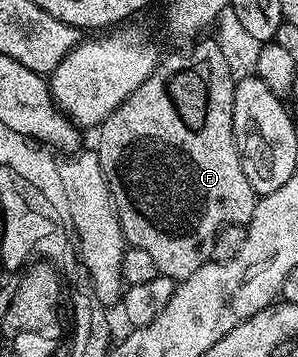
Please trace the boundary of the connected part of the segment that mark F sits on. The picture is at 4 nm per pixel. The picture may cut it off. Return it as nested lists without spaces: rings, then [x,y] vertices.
[[[207,39],[204,43],[199,43],[196,47],[181,52],[180,55],[171,55],[166,59],[167,56],[158,64],[151,76],[139,88],[133,90],[132,95],[124,100],[115,111],[109,113],[103,123],[97,127],[97,132],[99,132],[97,154],[101,161],[101,169],[105,173],[105,181],[111,190],[115,212],[119,215],[119,224],[123,230],[124,239],[130,246],[145,249],[145,253],[150,253],[153,261],[157,264],[160,275],[182,281],[193,277],[193,273],[197,273],[197,269],[201,269],[206,263],[212,262],[214,255],[211,254],[215,251],[215,238],[218,237],[219,230],[222,227],[227,227],[230,223],[246,225],[251,222],[257,196],[245,177],[245,169],[241,169],[241,157],[235,144],[233,93],[235,92],[237,79],[236,76],[231,76],[231,63],[227,60],[226,53],[213,40]]]

